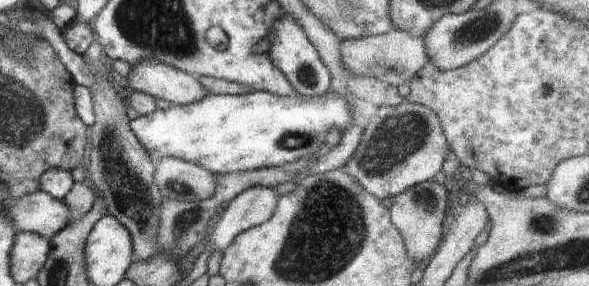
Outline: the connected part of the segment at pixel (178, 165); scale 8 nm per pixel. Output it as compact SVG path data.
M162 158L153 175L162 197L184 202L210 199L217 188L217 177L202 166L178 158Z

